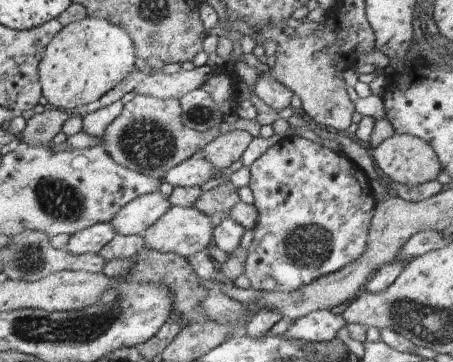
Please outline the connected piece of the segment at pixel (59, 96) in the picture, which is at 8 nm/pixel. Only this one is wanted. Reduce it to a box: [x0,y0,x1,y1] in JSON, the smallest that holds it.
[38,16,136,114]

